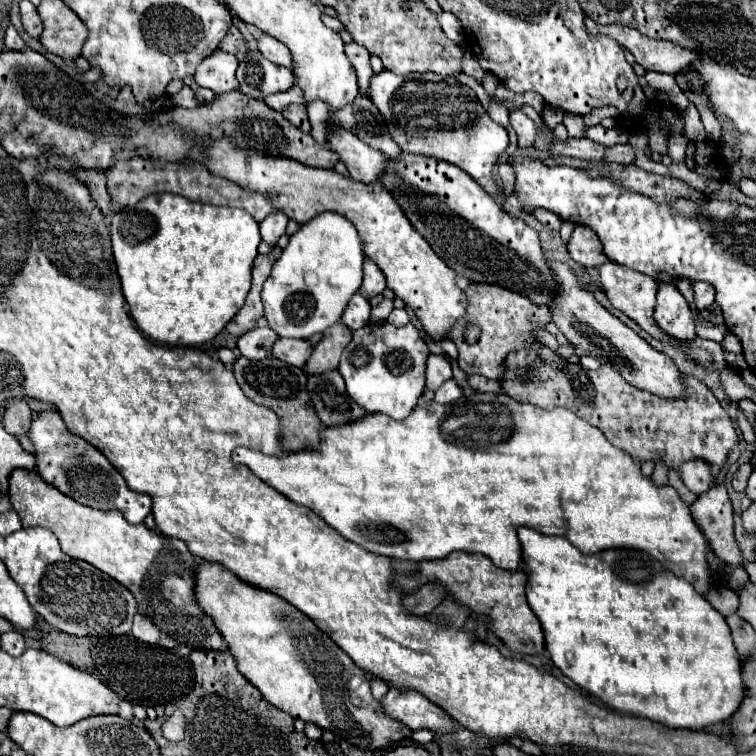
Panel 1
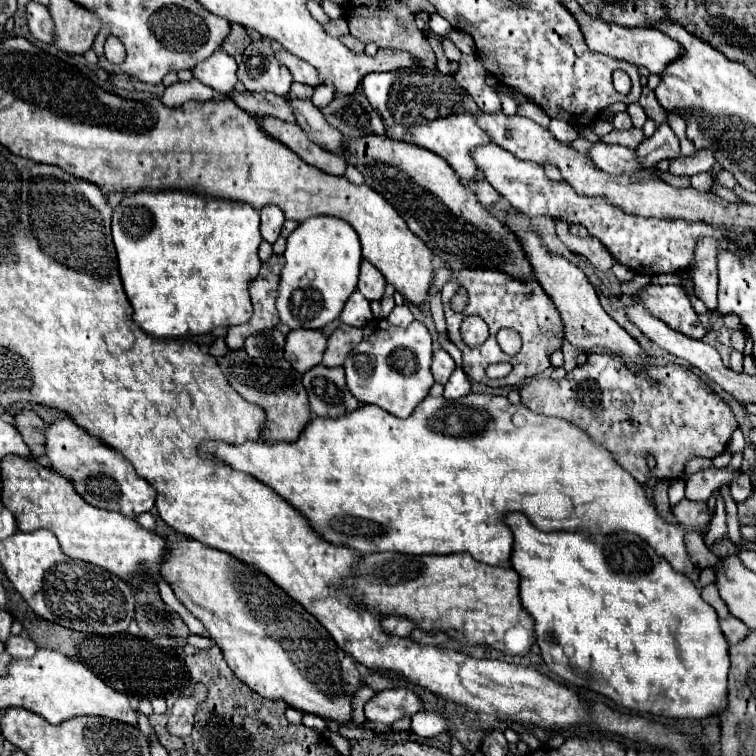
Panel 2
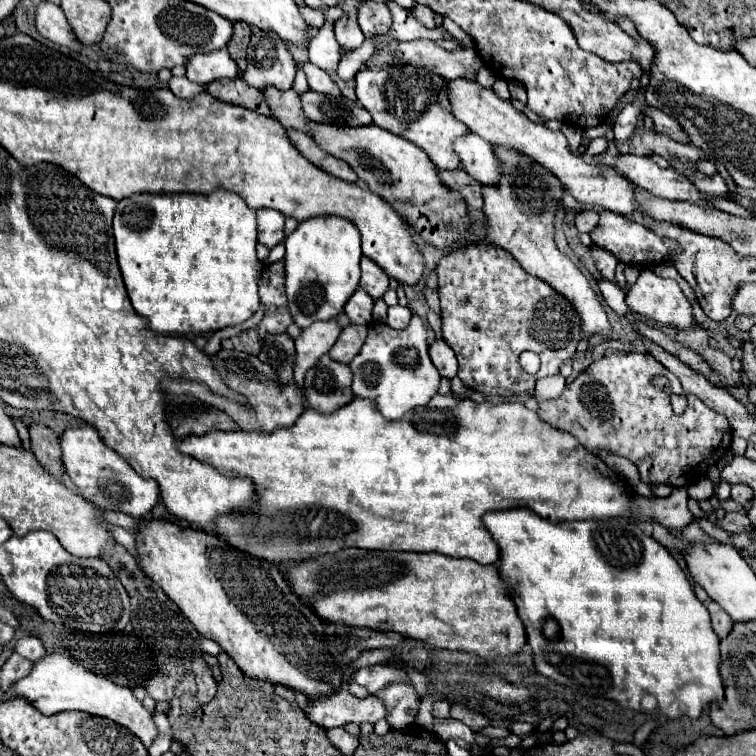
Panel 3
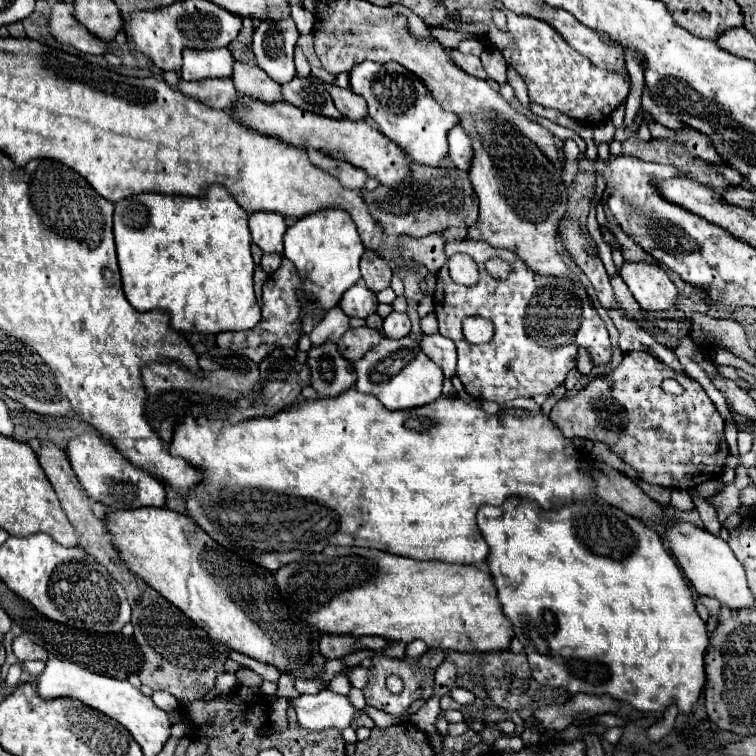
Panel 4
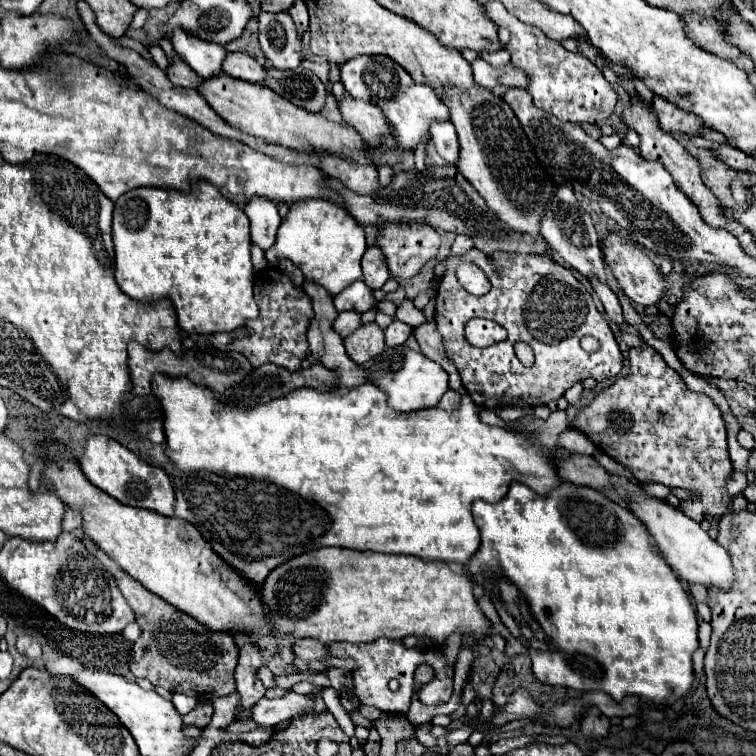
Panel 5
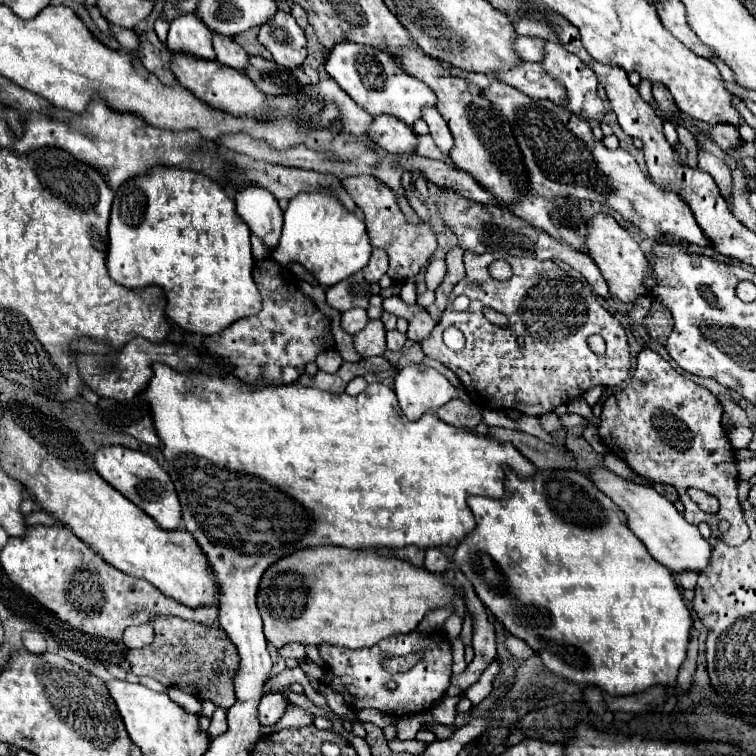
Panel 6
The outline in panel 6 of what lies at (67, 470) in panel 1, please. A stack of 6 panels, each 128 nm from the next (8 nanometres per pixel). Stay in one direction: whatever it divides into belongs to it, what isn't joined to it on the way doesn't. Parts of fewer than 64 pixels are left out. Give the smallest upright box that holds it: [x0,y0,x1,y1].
[94,446,182,530]

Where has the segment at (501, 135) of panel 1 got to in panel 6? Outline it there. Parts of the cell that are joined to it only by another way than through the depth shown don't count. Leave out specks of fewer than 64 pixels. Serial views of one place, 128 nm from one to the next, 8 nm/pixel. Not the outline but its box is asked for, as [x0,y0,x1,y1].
[324,42,436,126]

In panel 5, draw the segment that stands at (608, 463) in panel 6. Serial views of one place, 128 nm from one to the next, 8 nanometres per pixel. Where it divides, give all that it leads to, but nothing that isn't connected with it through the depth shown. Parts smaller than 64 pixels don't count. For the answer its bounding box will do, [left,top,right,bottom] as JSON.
[641,482,671,499]

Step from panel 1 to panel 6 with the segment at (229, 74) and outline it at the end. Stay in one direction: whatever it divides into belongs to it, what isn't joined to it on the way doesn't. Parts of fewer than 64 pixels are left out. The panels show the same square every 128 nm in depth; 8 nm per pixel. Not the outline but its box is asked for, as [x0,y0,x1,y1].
[166,12,214,60]

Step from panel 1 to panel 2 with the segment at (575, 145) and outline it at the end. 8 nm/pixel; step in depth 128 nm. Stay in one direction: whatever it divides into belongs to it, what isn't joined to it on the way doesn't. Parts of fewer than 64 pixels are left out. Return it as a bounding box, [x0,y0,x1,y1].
[588,142,646,176]

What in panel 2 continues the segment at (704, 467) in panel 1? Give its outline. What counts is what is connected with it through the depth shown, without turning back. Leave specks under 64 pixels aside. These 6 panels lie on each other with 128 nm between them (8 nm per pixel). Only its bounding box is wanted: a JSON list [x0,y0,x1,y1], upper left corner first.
[686,468,724,502]

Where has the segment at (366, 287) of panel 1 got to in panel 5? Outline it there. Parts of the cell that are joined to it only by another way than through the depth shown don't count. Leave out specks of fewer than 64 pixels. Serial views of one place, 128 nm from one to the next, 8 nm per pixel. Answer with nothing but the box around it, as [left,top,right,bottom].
[362,246,390,290]

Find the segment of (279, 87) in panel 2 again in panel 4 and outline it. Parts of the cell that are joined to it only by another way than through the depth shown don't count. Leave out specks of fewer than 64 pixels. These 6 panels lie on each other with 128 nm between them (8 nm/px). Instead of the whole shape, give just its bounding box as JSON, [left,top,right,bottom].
[254,18,298,84]

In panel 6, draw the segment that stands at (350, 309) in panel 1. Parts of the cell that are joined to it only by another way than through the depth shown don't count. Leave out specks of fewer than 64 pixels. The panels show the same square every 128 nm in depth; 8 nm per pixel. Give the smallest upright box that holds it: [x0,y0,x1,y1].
[326,272,372,312]

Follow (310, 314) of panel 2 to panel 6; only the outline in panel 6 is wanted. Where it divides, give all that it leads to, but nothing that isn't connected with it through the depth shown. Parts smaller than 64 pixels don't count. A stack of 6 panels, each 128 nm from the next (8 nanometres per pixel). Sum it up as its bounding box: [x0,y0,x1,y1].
[272,192,372,286]

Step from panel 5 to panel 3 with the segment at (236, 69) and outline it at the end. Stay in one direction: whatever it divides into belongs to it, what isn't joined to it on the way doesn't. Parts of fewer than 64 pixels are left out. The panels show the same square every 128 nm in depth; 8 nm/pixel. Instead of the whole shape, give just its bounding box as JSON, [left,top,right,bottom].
[260,86,308,132]

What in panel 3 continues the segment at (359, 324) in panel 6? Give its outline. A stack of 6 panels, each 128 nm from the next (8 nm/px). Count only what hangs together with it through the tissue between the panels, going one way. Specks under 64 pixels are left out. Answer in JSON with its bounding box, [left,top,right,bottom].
[294,318,342,388]

